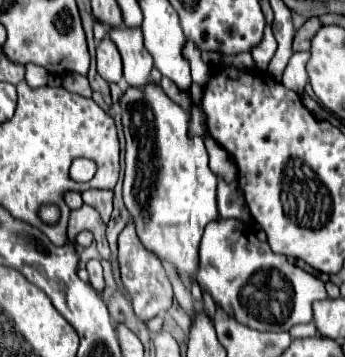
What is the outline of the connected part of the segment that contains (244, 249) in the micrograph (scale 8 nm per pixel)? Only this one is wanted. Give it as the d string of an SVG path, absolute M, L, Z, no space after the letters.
M218 220L206 226L200 244L200 270L196 274L196 282L200 284L202 292L208 292L216 306L220 306L228 316L258 332L288 332L296 324L312 322L312 304L328 298L324 282L290 264L284 254L272 252L268 242L260 242L256 238L254 228L238 220Z

